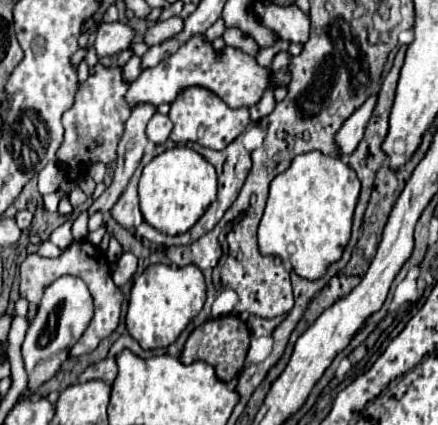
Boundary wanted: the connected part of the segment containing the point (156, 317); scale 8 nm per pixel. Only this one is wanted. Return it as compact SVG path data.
M153 264L145 268L145 272L133 282L125 320L127 332L139 342L143 350L167 348L199 314L203 302L205 302L205 278L197 266L191 264L183 268L171 268L167 264Z

